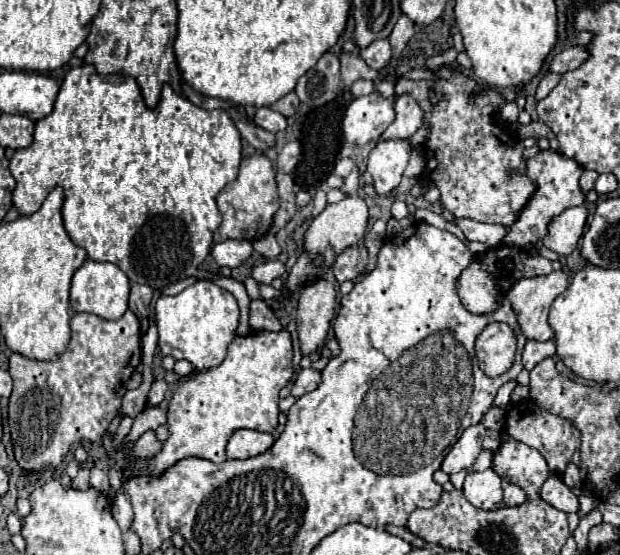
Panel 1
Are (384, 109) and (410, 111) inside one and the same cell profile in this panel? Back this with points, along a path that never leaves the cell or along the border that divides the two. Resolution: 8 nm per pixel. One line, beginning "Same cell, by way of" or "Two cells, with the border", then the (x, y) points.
Two cells, with the border (380, 139), (380, 136), (382, 136), (382, 134), (390, 127), (390, 124), (392, 124), (392, 122), (394, 122), (394, 120), (396, 119), (394, 99)

